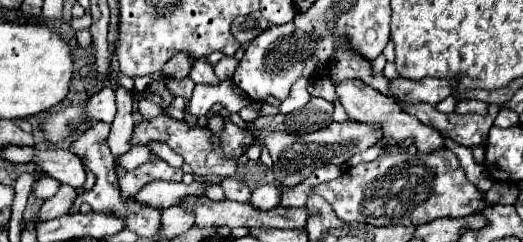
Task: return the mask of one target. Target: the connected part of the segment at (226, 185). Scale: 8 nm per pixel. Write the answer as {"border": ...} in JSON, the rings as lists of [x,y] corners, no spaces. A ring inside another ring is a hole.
{"border":[[[225,178],[225,180],[221,180],[221,188],[223,188],[227,200],[249,202],[251,188],[247,188],[247,186],[245,186],[243,182],[239,182],[239,180],[235,180],[235,178]]]}

